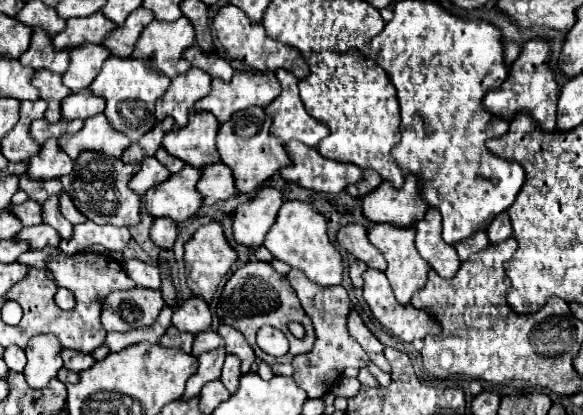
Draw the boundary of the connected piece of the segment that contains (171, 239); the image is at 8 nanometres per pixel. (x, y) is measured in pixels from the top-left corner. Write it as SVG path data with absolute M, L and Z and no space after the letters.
M156 218L150 230L150 236L158 248L172 248L178 236L178 226L170 218Z

